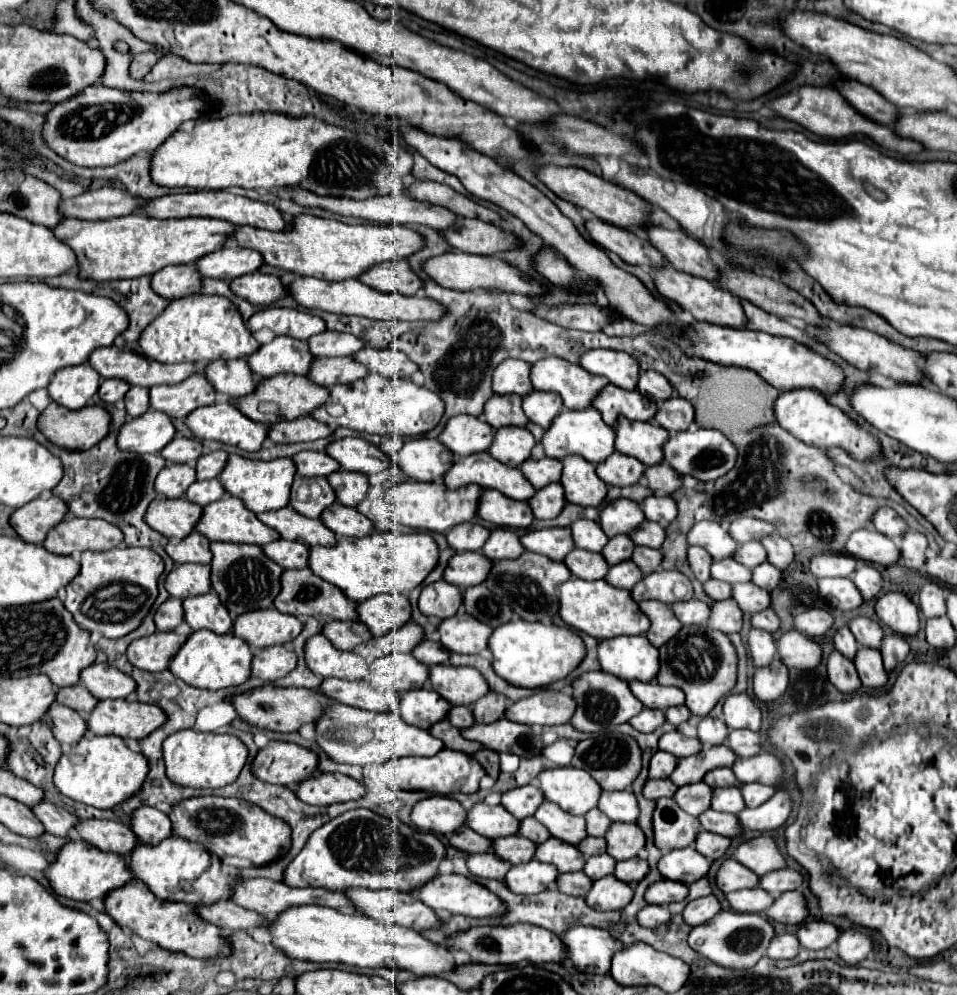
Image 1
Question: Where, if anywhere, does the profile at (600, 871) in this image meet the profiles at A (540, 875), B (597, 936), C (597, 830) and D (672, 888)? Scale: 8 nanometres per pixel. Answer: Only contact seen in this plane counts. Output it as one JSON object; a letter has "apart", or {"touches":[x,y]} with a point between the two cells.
{"A":"apart","B":"apart","C":"apart","D":"apart"}

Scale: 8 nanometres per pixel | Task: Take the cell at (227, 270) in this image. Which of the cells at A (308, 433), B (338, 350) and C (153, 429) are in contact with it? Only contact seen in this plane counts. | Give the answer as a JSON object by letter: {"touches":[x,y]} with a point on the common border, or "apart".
{"A":"apart","B":"apart","C":"apart"}

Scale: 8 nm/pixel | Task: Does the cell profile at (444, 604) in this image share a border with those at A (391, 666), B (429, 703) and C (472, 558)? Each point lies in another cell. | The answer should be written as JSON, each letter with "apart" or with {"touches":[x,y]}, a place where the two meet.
{"A":"apart","B":"apart","C":{"touches":[453,584]}}

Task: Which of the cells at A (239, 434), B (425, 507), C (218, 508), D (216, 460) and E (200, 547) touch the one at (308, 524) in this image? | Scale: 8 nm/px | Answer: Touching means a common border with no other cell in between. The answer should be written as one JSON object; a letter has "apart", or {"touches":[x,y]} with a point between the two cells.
{"A":"apart","B":"apart","C":{"touches":[268,525]},"D":"apart","E":"apart"}

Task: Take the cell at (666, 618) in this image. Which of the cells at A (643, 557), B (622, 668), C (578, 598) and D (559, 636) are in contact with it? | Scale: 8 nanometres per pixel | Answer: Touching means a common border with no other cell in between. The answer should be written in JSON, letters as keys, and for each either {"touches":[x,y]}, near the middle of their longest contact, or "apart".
{"A":"apart","B":{"touches":[650,641]},"C":{"touches":[646,616]},"D":"apart"}

